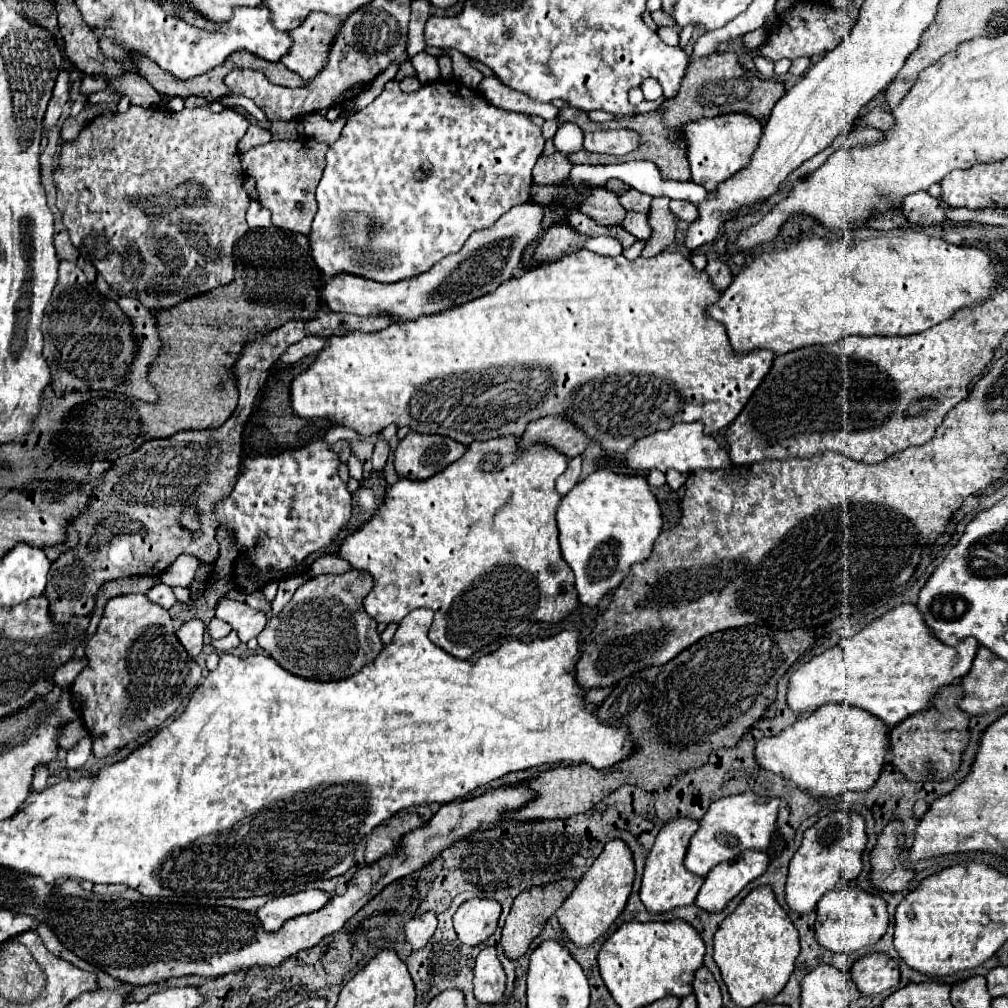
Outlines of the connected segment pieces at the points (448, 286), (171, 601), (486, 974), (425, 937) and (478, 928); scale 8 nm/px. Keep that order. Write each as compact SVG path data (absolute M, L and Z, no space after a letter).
M528 200L510 208L492 228L474 232L460 248L460 252L442 258L442 262L438 262L438 266L432 266L432 270L428 270L426 274L414 276L406 282L394 282L394 286L370 282L354 274L336 274L326 282L324 300L332 312L348 312L356 316L388 312L400 322L414 320L422 314L436 314L452 306L460 306L496 290L504 280L522 272L520 264L526 246L530 246L530 242L534 242L534 238L544 232L542 218L544 206Z
M158 582L152 590L148 590L148 594L146 594L154 604L160 604L162 608L172 608L174 604L176 604L176 596L174 596L174 592L172 592L172 588L170 586L166 586L166 584L162 584L162 582Z
M486 946L474 966L474 996L478 1002L496 1004L506 990L506 974L492 946Z
M426 912L420 916L414 916L406 926L406 942L412 944L412 950L420 950L428 944L428 940L432 938L436 930L436 914L434 912Z
M474 898L460 904L454 914L454 930L460 942L466 946L478 946L488 940L496 930L500 912L502 908L496 900Z

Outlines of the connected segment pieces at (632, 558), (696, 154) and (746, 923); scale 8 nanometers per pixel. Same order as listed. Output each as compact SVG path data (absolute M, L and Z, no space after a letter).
M610 468L592 472L562 496L556 522L562 556L576 576L578 600L588 606L596 606L604 594L616 588L630 574L632 564L648 560L662 532L662 512L646 478L618 474Z
M726 114L690 122L684 128L684 134L688 142L688 162L692 168L692 180L714 192L722 182L726 182L750 164L762 136L762 124L746 114Z
M768 886L752 890L714 936L714 962L736 1006L754 1006L772 1000L786 986L798 952L798 930Z

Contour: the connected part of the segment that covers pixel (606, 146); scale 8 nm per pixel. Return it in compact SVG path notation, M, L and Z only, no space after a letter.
M620 128L620 130L602 130L602 132L586 132L584 134L584 148L588 152L598 154L628 154L634 148L638 148L640 138L636 130Z

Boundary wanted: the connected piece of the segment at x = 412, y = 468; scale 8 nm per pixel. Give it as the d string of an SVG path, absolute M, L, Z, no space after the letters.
M408 432L394 452L394 468L404 478L426 480L462 458L464 452L466 446L448 436Z

